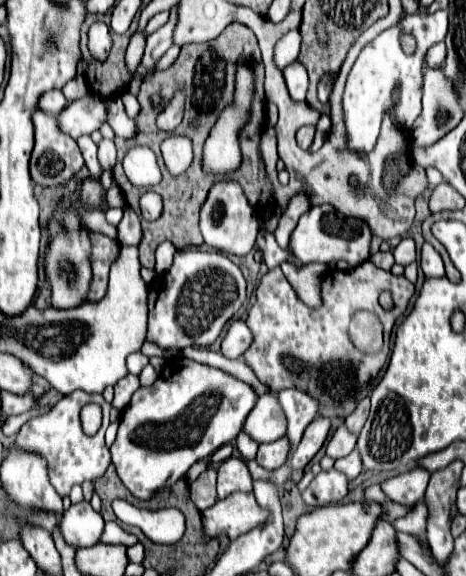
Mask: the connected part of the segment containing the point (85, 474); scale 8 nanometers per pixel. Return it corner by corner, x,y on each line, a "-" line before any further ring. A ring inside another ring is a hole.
74,391
66,397
62,397
50,413
34,415
32,419
28,419
22,425
22,435
18,433
18,437
16,437
16,445
20,449
26,449
26,451
42,453
48,459
50,483
64,497
70,493
72,485
82,485
84,481
94,483
96,479
104,477
106,469
110,467
110,463
112,463
110,449
106,447
106,441
104,441
104,431
110,425
110,419
108,419
110,409
112,409
112,405
106,403
102,395
88,395
82,391
-
86,403
98,403
102,407
102,413
104,413
102,427
98,429
98,433
94,437
84,435
84,431
80,429
80,409

